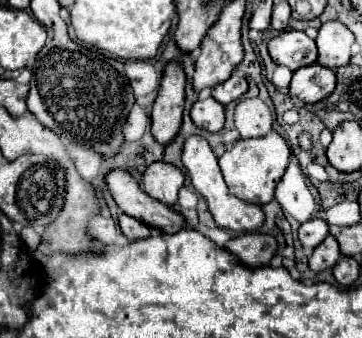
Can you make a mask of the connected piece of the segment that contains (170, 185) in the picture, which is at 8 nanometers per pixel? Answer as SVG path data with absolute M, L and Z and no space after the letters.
M154 162L142 176L142 190L166 206L176 204L178 190L184 184L184 172L166 162Z

